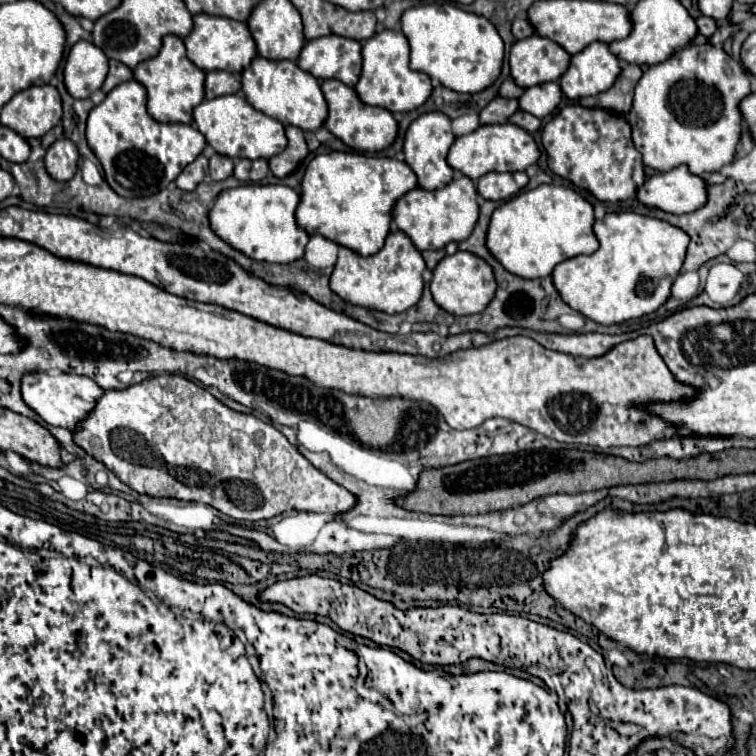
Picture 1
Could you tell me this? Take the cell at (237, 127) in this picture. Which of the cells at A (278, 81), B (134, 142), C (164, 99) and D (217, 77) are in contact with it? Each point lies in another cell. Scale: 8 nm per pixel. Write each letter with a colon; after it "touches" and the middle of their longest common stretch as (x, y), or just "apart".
A: touches (262, 111)
B: touches (200, 132)
C: touches (193, 110)
D: touches (222, 95)

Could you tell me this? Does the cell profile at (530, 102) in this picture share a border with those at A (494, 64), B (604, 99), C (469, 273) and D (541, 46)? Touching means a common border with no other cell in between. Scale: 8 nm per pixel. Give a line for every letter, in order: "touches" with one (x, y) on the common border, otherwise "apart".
A: apart
B: apart
C: apart
D: touches (541, 83)

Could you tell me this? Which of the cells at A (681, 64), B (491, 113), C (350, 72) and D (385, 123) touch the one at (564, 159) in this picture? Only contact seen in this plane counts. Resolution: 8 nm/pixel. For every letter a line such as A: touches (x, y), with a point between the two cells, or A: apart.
A: touches (633, 142)
B: apart
C: apart
D: apart

